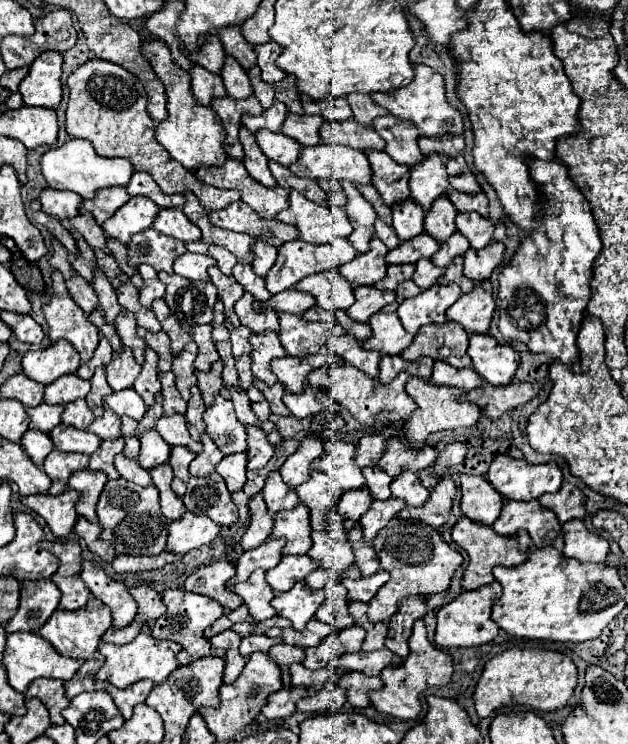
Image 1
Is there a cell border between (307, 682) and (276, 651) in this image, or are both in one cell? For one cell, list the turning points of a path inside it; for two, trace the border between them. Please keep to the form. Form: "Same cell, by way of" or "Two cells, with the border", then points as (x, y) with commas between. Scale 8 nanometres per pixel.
Two cells, with the border (291, 687), (292, 680), (290, 667), (292, 667), (292, 665), (296, 663), (303, 663)

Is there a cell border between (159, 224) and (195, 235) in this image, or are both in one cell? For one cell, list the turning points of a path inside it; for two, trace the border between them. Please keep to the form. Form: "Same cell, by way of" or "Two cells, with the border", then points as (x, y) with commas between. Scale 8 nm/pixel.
Same cell, by way of (177, 232)

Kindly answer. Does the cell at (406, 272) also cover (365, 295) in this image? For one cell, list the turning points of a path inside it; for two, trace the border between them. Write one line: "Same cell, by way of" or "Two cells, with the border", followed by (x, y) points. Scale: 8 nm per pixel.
Two cells, with the border (375, 285), (379, 290), (382, 290), (383, 292), (396, 292)

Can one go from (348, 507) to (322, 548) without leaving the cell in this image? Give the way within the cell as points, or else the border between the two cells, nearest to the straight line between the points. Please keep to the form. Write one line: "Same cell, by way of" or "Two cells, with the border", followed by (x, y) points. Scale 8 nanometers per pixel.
Two cells, with the border (336, 508), (339, 511), (341, 518), (343, 519), (345, 530), (348, 531)

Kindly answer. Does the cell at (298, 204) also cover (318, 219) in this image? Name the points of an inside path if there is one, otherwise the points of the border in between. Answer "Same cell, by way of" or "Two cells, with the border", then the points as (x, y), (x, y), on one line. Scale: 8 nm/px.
Same cell, by way of (308, 220)

